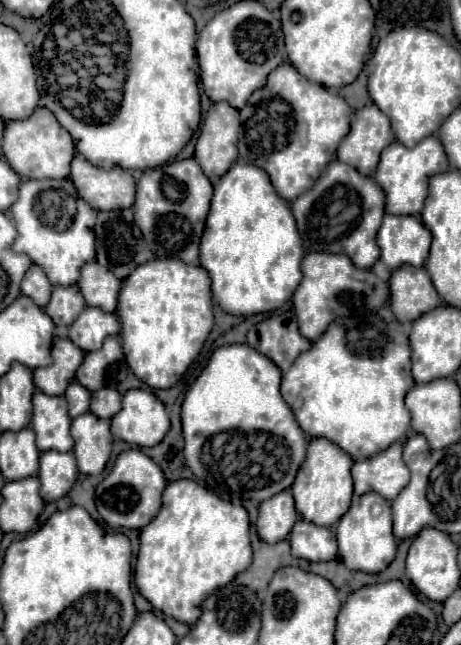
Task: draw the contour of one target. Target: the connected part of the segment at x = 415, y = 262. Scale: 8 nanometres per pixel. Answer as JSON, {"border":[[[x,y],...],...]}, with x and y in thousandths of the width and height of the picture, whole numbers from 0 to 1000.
{"border":[[[833,333],[816,377],[829,389],[824,405],[842,420],[859,420],[872,411],[915,414],[933,389],[933,358],[915,349],[911,336]]]}

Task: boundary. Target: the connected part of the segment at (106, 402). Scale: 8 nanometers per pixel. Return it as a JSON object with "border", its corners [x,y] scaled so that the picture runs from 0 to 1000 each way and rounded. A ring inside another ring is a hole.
{"border":[[[217,603],[213,609],[200,609],[200,628],[195,637],[221,650],[243,650],[260,634],[260,609],[252,603]]]}

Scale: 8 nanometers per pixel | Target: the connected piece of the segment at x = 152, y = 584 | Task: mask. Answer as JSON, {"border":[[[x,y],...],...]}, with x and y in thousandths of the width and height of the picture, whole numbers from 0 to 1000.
{"border":[[[412,743],[364,749],[351,771],[351,789],[317,820],[304,823],[304,854],[291,885],[299,916],[330,935],[334,944],[369,953],[403,969],[421,969],[434,957],[438,932],[473,910],[495,907],[516,888],[534,885],[547,873],[542,848],[542,802],[525,783],[486,775],[451,757]]]}

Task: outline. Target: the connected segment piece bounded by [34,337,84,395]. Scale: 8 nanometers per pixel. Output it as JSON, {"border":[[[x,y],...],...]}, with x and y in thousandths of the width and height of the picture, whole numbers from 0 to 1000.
{"border":[[[126,522],[117,529],[113,553],[113,566],[74,572],[74,597],[100,612],[139,612],[143,600],[161,591],[161,578],[182,557],[182,544],[148,522]]]}

